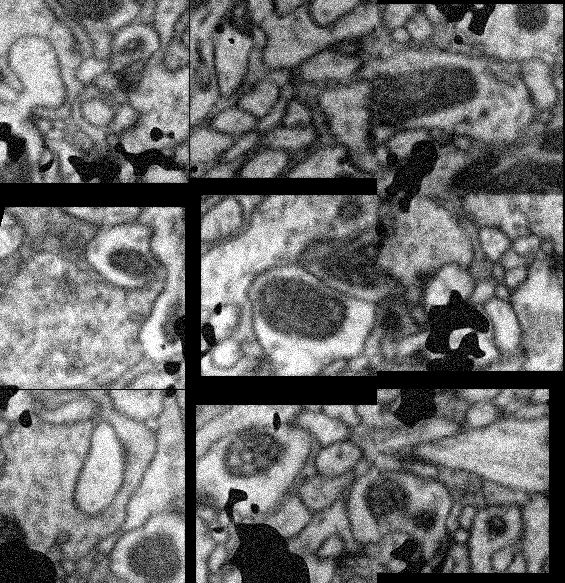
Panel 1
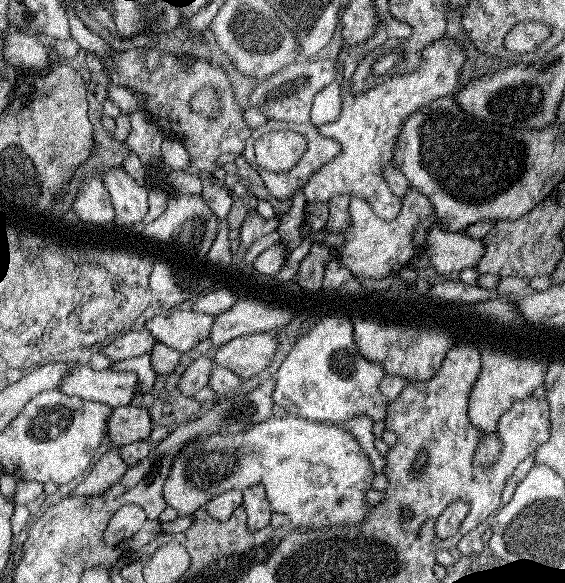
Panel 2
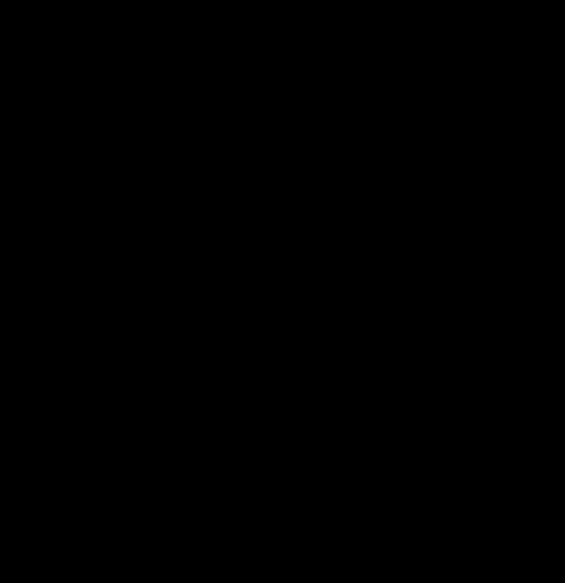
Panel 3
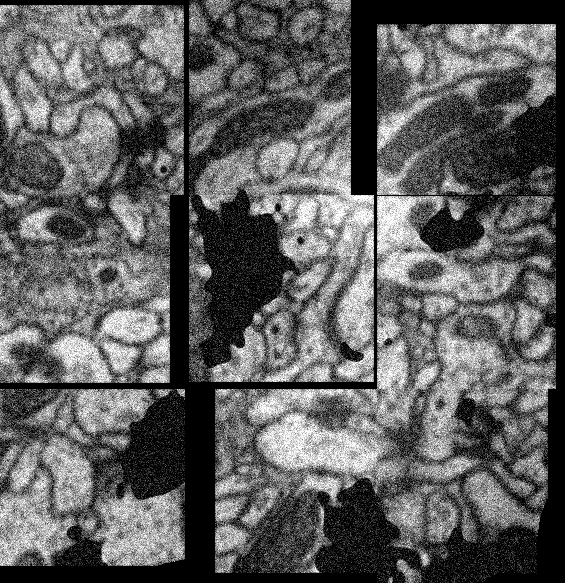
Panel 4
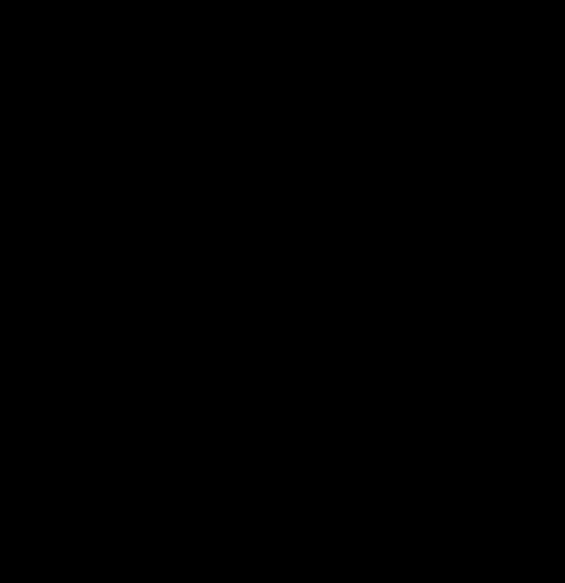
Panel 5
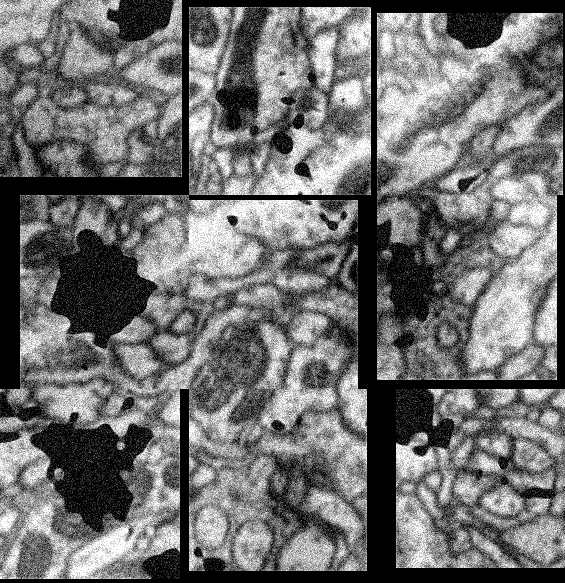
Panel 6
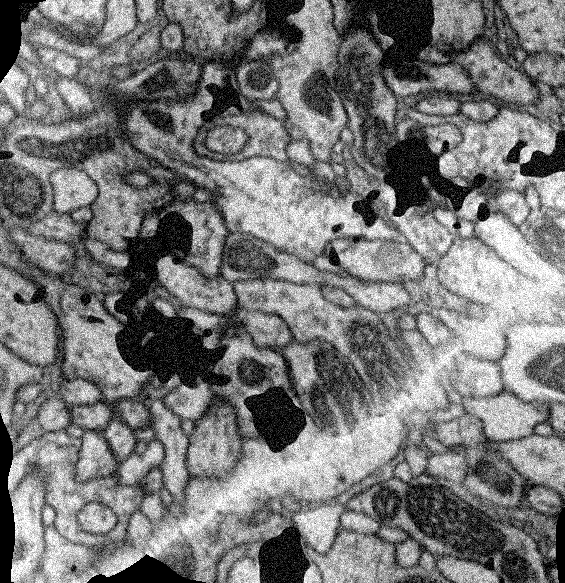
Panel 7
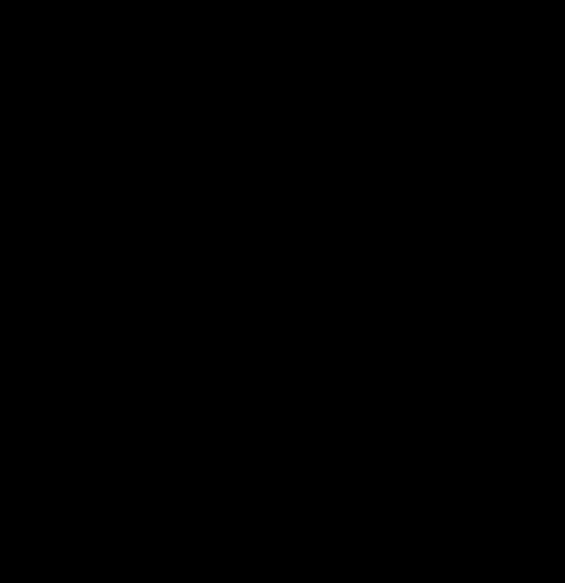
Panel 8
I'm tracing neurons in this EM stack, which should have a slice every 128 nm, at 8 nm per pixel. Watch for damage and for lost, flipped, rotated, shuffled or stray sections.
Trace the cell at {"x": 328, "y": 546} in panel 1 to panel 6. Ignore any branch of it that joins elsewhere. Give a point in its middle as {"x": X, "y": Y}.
{"x": 113, "y": 546}

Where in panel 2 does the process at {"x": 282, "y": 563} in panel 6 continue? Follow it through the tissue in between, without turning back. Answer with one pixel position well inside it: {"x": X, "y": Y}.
{"x": 316, "y": 473}

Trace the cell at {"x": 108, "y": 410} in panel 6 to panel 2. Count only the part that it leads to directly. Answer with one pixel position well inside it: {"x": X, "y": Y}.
{"x": 197, "y": 376}

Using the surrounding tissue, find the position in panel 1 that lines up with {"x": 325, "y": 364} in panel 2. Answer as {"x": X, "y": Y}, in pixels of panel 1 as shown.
{"x": 502, "y": 10}

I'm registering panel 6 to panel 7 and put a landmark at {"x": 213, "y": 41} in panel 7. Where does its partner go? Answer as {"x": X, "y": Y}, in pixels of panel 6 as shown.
{"x": 342, "y": 61}

